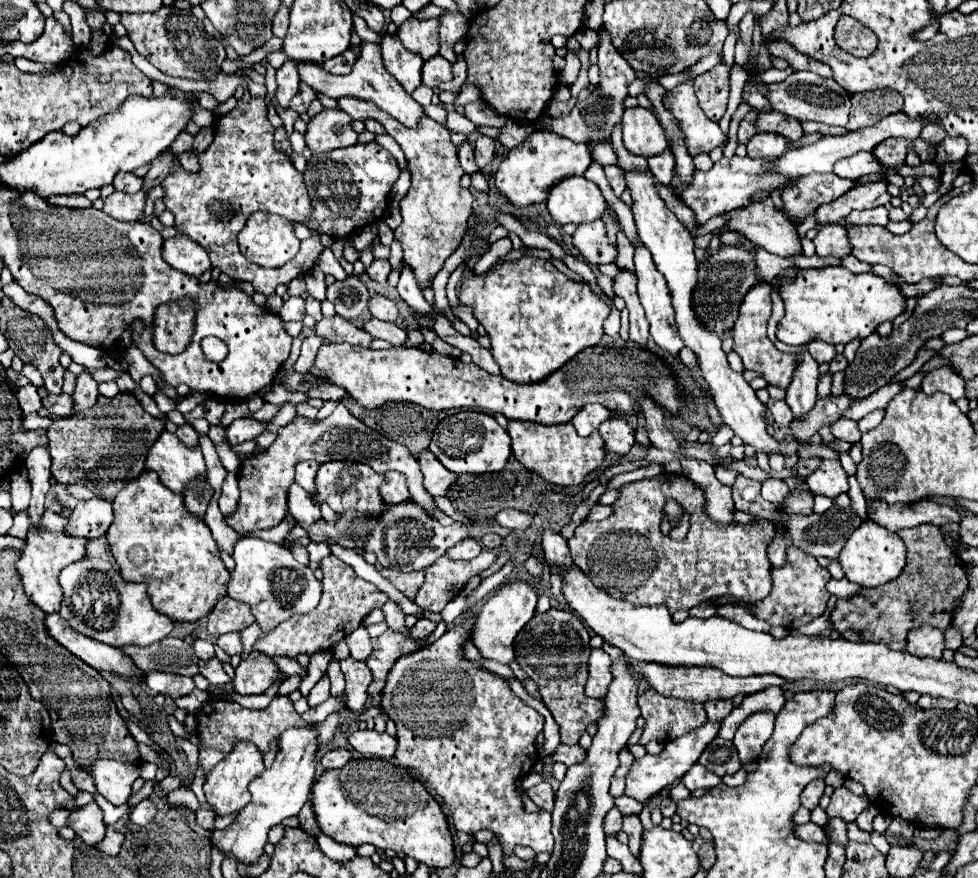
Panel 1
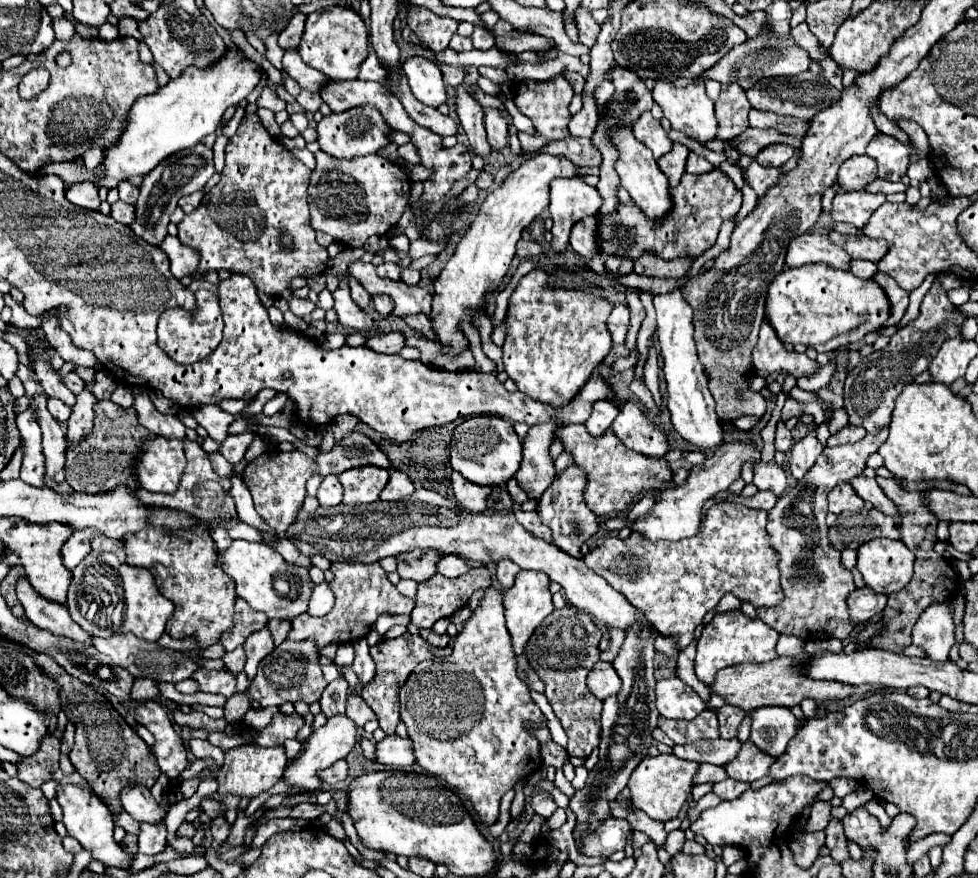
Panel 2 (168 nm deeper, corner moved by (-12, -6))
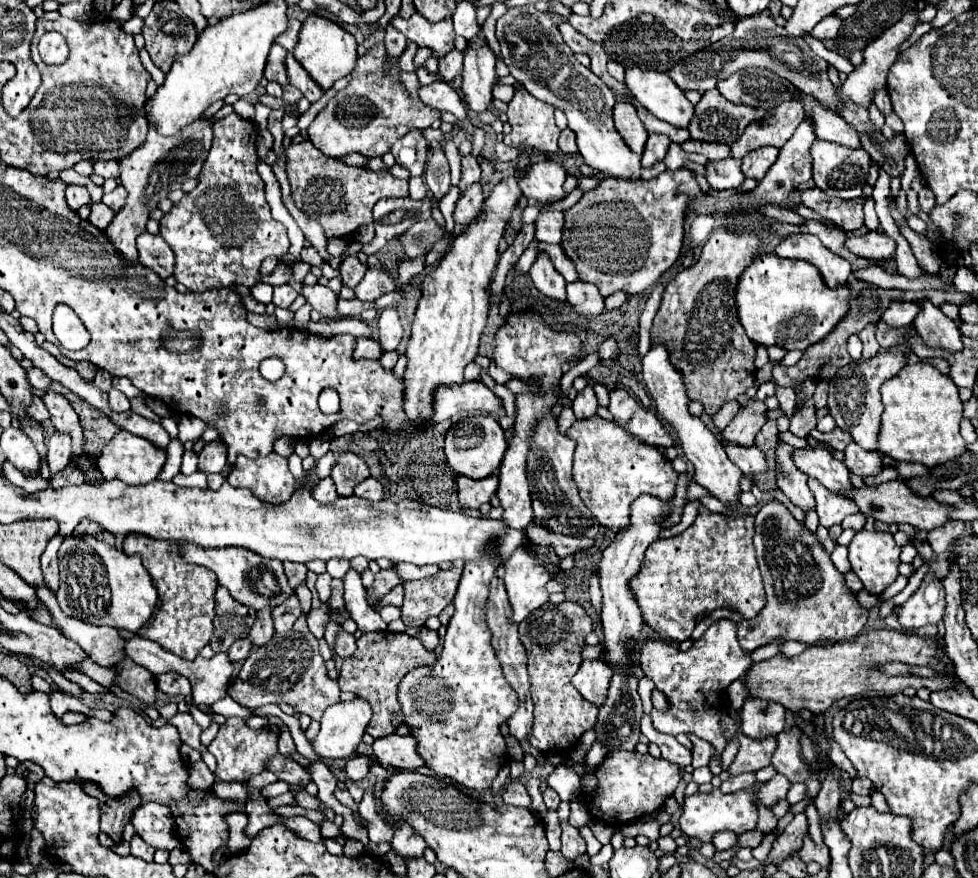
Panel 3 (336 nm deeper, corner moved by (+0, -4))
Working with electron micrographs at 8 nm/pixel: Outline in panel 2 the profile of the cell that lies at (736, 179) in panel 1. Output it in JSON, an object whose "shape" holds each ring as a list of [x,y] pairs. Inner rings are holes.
{"shape":[[[711,170],[701,176],[683,174],[679,186],[671,188],[673,210],[665,222],[649,222],[643,210],[635,202],[617,204],[611,214],[597,214],[597,246],[601,254],[621,254],[639,260],[645,252],[651,252],[663,260],[675,258],[699,258],[705,250],[709,250],[719,234],[721,224],[727,218],[733,218],[741,208],[741,192],[733,186],[731,178],[721,170]]]}

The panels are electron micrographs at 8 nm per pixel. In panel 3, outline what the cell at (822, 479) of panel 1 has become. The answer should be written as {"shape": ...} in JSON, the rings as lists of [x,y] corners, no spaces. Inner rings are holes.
{"shape":[[[809,478],[809,490],[815,498],[815,510],[819,514],[819,524],[825,528],[833,524],[841,524],[841,520],[847,514],[857,512],[857,504],[851,498],[829,492],[823,484],[817,484],[817,480],[813,478]]]}

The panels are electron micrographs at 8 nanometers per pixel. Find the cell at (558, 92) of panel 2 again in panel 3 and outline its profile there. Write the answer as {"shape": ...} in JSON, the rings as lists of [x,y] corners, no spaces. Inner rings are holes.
{"shape":[[[517,88],[513,100],[507,104],[507,118],[513,126],[513,130],[509,134],[505,134],[503,144],[517,148],[519,144],[525,144],[529,150],[539,150],[545,154],[555,154],[559,150],[557,140],[559,140],[559,128],[553,120],[553,106],[549,106],[543,100],[537,100],[535,96],[531,96],[529,92],[525,92],[525,88]]]}

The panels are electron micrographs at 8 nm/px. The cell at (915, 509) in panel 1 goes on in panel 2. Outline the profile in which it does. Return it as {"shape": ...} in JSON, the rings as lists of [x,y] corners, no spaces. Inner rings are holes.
{"shape":[[[857,476],[857,478],[853,478],[849,484],[853,486],[853,490],[855,490],[857,496],[861,496],[861,498],[867,500],[867,502],[873,502],[875,508],[881,510],[883,514],[889,514],[889,516],[893,516],[893,518],[899,516],[897,506],[895,506],[895,504],[893,504],[893,502],[891,502],[883,492],[881,492],[881,488],[877,486],[875,478]]]}

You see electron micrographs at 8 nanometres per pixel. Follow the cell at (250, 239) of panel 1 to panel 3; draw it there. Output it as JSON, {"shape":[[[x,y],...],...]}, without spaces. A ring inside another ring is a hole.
{"shape":[[[309,140],[287,148],[287,176],[297,208],[309,218],[317,220],[327,238],[351,236],[357,228],[371,224],[371,210],[381,198],[403,198],[407,194],[407,180],[395,178],[389,170],[375,172],[363,166],[347,166],[337,158],[321,154]]]}

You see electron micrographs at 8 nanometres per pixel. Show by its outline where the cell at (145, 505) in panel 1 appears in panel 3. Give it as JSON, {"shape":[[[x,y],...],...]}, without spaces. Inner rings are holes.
{"shape":[[[131,533],[125,536],[123,540],[123,552],[133,556],[133,554],[139,554],[145,568],[149,570],[151,574],[151,580],[159,592],[159,602],[157,602],[157,608],[149,620],[149,624],[145,624],[143,632],[139,632],[143,638],[151,638],[155,642],[159,642],[165,650],[171,650],[173,654],[177,656],[185,656],[189,660],[193,660],[199,650],[203,646],[209,644],[211,636],[213,636],[213,618],[215,618],[215,592],[217,592],[217,576],[203,568],[203,566],[197,566],[197,564],[189,564],[185,562],[183,554],[181,554],[181,548],[177,542],[171,542],[171,540],[158,540],[145,535],[139,535]]]}

